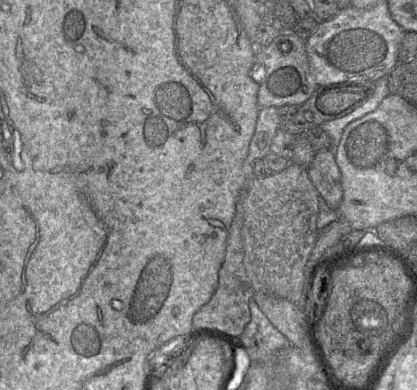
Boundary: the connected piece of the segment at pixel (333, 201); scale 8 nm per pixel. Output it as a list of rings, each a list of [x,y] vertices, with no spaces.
[[[321,150],[315,153],[309,165],[308,175],[319,195],[328,206],[337,210],[343,195],[341,172],[331,150]]]

